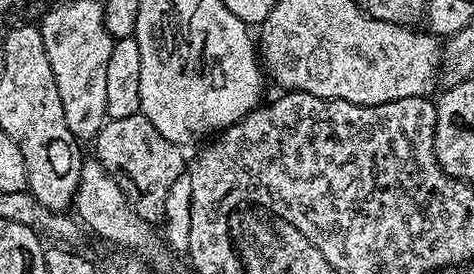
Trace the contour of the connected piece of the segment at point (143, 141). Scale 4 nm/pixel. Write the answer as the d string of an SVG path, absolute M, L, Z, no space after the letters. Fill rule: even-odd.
M141 114L111 118L102 126L98 137L93 139L93 153L104 164L108 176L120 184L124 196L136 208L145 222L158 224L163 221L167 190L176 183L176 178L187 169L187 159L182 159L183 147L156 132L156 124Z

